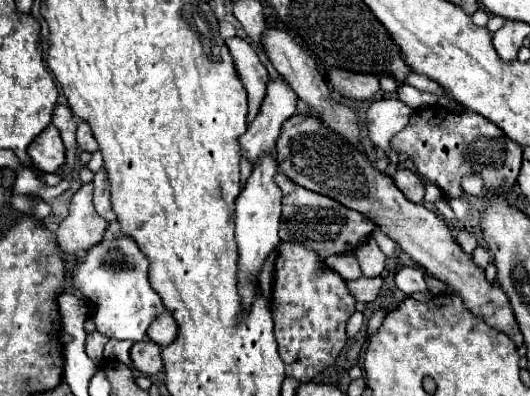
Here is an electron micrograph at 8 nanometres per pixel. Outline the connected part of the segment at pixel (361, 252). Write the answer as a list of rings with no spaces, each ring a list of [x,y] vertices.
[[[368,237],[354,253],[356,253],[356,259],[360,263],[360,269],[362,269],[364,277],[378,277],[382,273],[386,257],[378,249],[378,245],[372,237]]]

